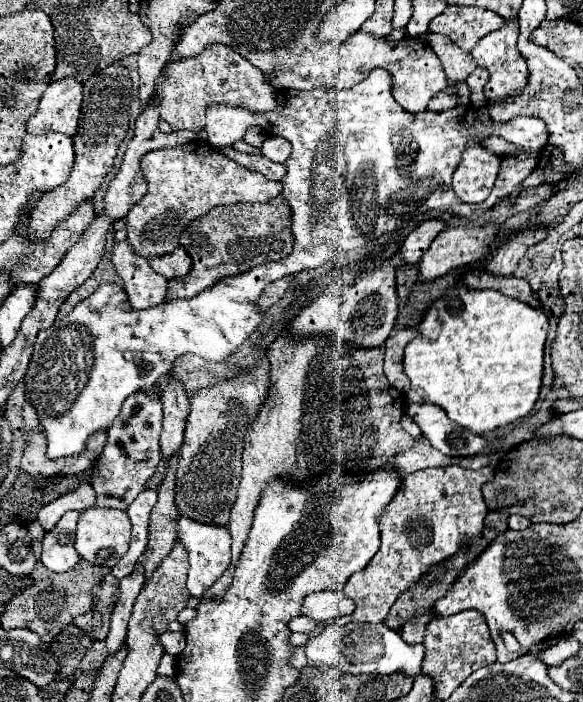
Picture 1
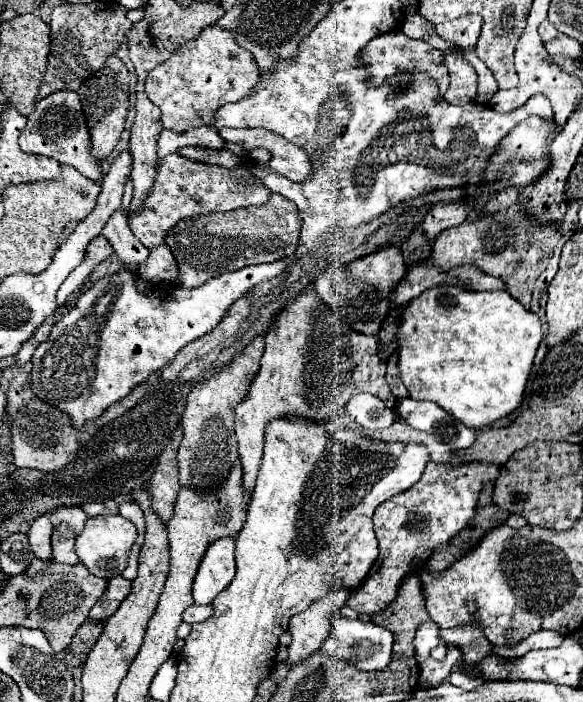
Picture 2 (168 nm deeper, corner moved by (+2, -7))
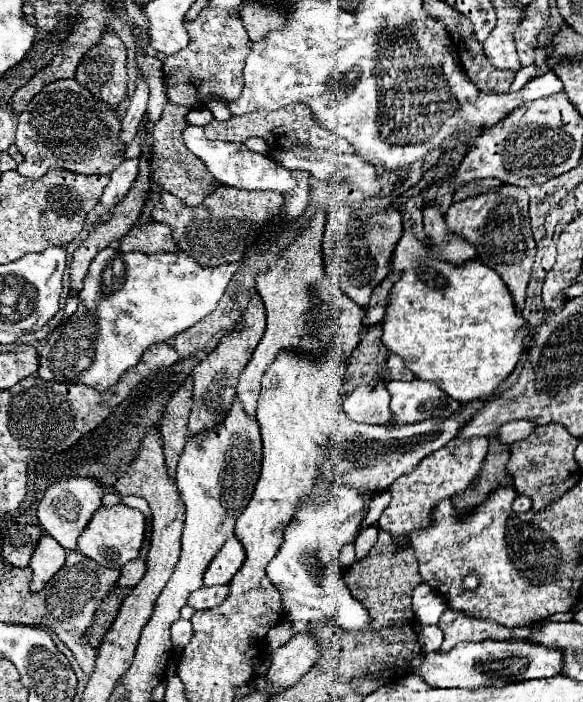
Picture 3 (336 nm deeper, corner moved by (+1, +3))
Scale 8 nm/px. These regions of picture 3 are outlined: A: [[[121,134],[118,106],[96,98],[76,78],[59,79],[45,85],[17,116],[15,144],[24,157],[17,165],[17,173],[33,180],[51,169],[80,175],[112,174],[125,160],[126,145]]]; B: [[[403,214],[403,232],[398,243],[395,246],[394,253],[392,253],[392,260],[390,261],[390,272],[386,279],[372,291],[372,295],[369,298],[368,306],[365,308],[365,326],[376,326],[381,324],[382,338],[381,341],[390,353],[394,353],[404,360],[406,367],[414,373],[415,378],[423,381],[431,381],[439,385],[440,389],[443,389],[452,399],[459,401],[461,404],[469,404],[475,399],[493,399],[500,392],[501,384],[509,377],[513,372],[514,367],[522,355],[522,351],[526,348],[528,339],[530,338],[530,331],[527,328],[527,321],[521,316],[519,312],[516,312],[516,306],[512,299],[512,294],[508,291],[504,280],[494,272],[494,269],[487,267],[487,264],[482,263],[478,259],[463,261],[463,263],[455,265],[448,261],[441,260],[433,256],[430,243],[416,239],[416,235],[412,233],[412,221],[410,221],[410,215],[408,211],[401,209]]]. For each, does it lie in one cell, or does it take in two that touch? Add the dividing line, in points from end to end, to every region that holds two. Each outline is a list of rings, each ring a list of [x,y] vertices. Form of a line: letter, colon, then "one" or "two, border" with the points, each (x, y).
A: one
B: two, border (390, 272), (396, 272), (399, 278), (391, 286), (387, 295), (381, 323)

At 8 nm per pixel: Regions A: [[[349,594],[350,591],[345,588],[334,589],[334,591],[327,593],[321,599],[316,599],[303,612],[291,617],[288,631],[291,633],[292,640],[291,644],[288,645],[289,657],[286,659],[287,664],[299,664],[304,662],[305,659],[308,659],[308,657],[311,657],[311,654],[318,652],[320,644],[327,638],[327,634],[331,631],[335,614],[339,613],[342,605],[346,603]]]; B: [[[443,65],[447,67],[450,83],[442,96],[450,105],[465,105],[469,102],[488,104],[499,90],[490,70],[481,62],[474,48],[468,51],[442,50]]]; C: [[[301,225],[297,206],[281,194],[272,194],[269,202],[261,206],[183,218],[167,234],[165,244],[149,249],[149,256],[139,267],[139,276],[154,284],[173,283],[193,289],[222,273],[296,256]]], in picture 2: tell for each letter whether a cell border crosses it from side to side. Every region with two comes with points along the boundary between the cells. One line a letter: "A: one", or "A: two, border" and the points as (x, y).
A: one
B: two, border (462, 52), (462, 56), (474, 68), (477, 75), (474, 101)
C: two, border (165, 244), (176, 261), (178, 269), (175, 279), (176, 283)

